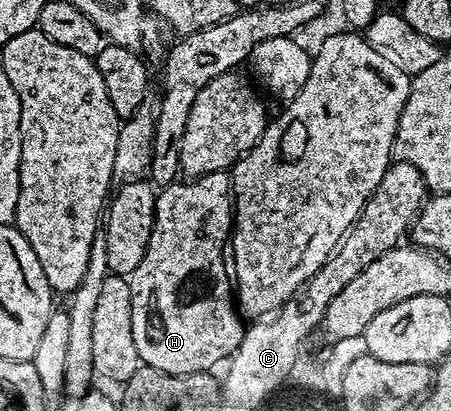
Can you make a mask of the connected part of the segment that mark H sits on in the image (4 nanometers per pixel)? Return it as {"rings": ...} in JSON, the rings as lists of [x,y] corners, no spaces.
{"rings":[[[210,172],[184,181],[184,184],[176,182],[158,189],[149,246],[145,246],[141,266],[137,266],[129,277],[133,298],[133,343],[137,345],[137,354],[144,365],[171,375],[211,372],[214,364],[229,361],[241,346],[245,329],[225,255],[233,231],[231,177],[227,172]]]}

